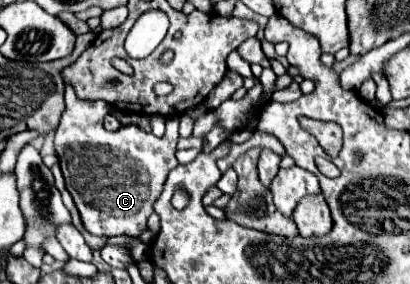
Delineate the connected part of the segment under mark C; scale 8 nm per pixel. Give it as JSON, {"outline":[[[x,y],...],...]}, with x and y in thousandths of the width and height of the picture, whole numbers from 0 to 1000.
{"outline":[[[161,289],[161,394],[151,401],[146,444],[137,451],[132,479],[132,521],[146,563],[146,599],[161,641],[161,669],[176,683],[180,718],[195,746],[205,803],[229,831],[337,831],[356,810],[361,761],[376,746],[376,704],[395,683],[395,655],[405,641],[405,620],[420,592],[434,585],[429,563],[429,507],[437,493],[437,412],[420,408],[405,426],[400,486],[380,486],[376,472],[361,472],[341,458],[337,444],[298,444],[283,465],[263,465],[249,444],[249,415],[266,398],[271,373],[249,356],[195,352],[180,324],[180,310]]]}

